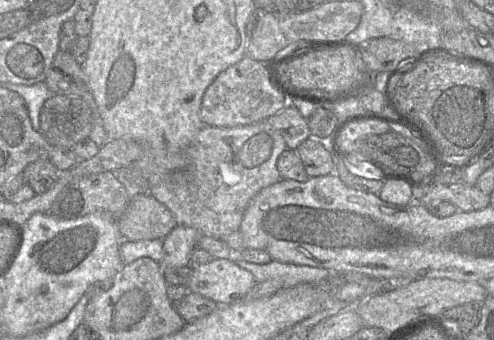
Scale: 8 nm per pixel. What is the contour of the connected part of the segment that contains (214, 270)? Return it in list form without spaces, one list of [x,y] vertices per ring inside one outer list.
[[[212,259],[193,266],[187,288],[218,305],[225,305],[241,300],[256,283],[253,274],[233,260]]]

